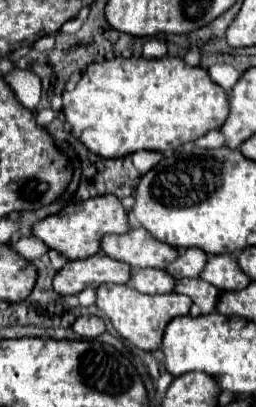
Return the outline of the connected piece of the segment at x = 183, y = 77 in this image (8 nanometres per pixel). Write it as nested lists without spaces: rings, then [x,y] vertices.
[[[118,56],[90,64],[76,88],[66,90],[62,100],[72,136],[104,158],[120,158],[138,150],[176,150],[220,128],[228,116],[226,92],[210,80],[204,68],[186,66],[176,56],[158,60]]]

